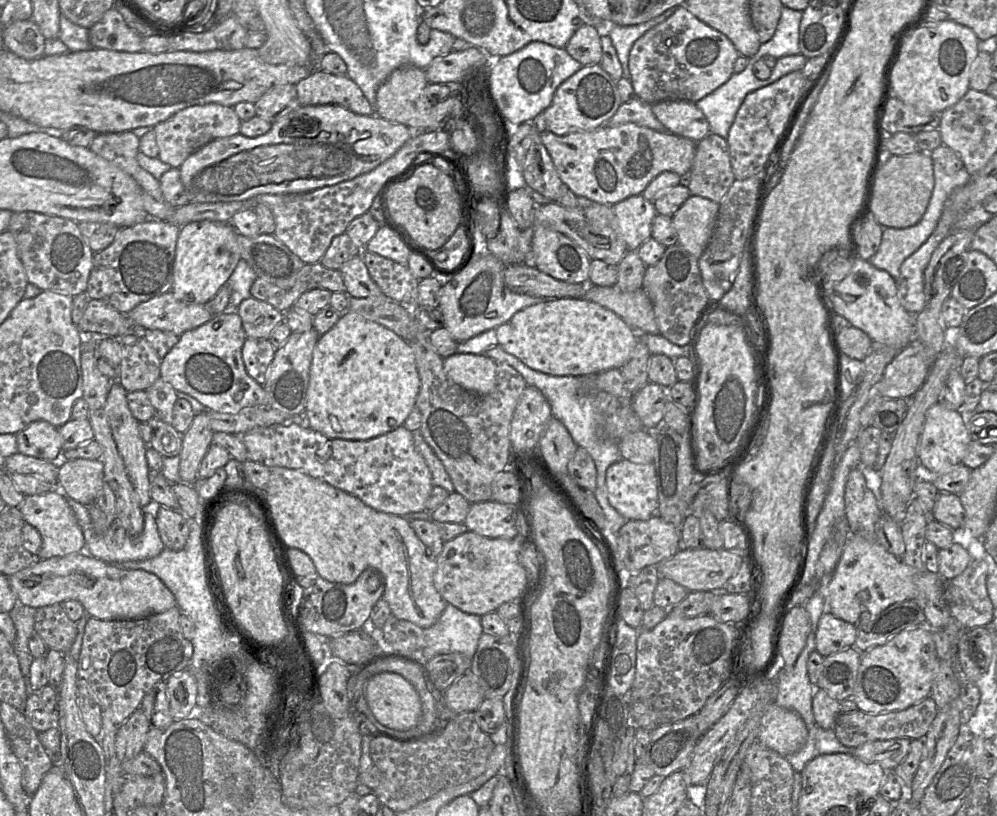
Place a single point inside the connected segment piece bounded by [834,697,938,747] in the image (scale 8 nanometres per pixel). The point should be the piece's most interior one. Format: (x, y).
(852, 729)

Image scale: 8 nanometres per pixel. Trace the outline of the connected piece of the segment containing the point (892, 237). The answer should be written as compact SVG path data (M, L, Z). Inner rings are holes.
M933 164L933 170L934 188L931 199L922 218L915 225L907 228L883 228L879 249L869 260L867 260L874 267L888 272L894 279L899 277L900 267L903 261L917 251L934 232L951 194L956 189L966 185L971 177L964 167L952 175L945 173L942 166L939 164Z

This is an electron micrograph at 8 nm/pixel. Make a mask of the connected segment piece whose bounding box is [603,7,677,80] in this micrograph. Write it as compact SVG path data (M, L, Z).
M672 7L661 15L638 25L603 25L612 40L617 57L622 65L622 77L630 80L630 71L628 68L629 53L635 41L643 36L648 30L668 19L676 9L677 7Z

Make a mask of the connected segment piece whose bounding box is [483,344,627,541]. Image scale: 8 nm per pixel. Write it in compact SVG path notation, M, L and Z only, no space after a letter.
M499 344L489 347L483 354L495 362L509 364L522 375L527 385L538 388L550 404L552 416L566 427L575 444L584 448L592 457L597 470L597 486L594 495L606 520L611 524L611 530L616 534L617 541L618 532L627 520L610 505L607 497L607 468L622 458L618 448L619 440L609 438L607 435L606 417L610 414L602 414L595 408L595 394L584 393L581 390L581 379L578 377L554 376L531 369L520 359L503 350Z

